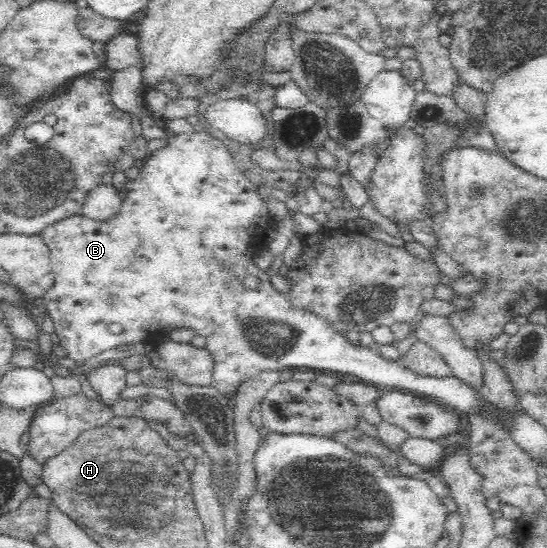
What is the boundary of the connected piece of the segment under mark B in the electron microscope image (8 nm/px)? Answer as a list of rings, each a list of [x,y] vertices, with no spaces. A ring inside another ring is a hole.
[[[197,128],[194,132],[183,132],[183,134],[173,134],[173,132],[169,131],[169,134],[163,140],[167,146],[165,145],[163,148],[155,150],[155,152],[149,152],[146,159],[140,165],[139,174],[126,180],[124,186],[126,189],[126,198],[122,200],[117,212],[109,215],[107,220],[94,220],[79,212],[68,215],[68,218],[63,218],[61,221],[47,226],[41,232],[44,242],[49,245],[55,282],[40,300],[52,318],[55,334],[59,338],[59,345],[67,352],[68,358],[82,363],[87,358],[101,354],[101,352],[105,352],[109,348],[115,348],[115,346],[135,344],[135,342],[143,341],[146,341],[147,344],[155,345],[162,335],[162,330],[167,330],[167,328],[169,330],[179,330],[179,328],[185,330],[185,328],[188,328],[189,330],[194,330],[195,334],[205,338],[206,349],[210,352],[214,362],[212,374],[213,388],[216,388],[217,392],[220,392],[227,398],[236,396],[237,390],[239,390],[243,382],[251,380],[258,373],[264,371],[281,372],[289,368],[301,368],[304,370],[319,369],[347,374],[348,376],[352,375],[359,378],[363,383],[385,387],[389,391],[395,390],[405,393],[415,393],[416,395],[425,395],[426,397],[431,397],[433,400],[437,400],[439,403],[445,403],[447,407],[453,407],[453,409],[457,409],[461,413],[469,414],[473,411],[490,413],[490,408],[484,406],[484,402],[480,400],[478,393],[472,388],[469,388],[468,384],[459,381],[457,378],[452,376],[444,377],[443,379],[428,378],[409,373],[397,361],[381,358],[379,353],[371,349],[370,346],[366,347],[360,343],[351,343],[344,333],[337,332],[316,314],[305,309],[295,308],[289,302],[288,296],[283,294],[283,292],[279,292],[271,284],[269,274],[255,265],[253,257],[247,256],[247,252],[251,252],[251,250],[258,251],[262,248],[264,239],[276,222],[276,217],[271,216],[271,212],[269,212],[267,200],[263,198],[263,194],[257,192],[259,184],[255,184],[251,178],[247,178],[244,170],[238,166],[236,158],[234,158],[225,143],[222,143],[207,132],[203,132],[202,129]],[[247,276],[256,276],[260,279],[256,288],[245,288],[243,279]]]

